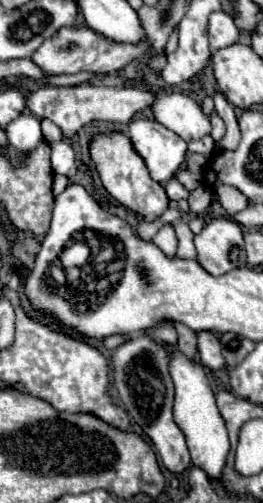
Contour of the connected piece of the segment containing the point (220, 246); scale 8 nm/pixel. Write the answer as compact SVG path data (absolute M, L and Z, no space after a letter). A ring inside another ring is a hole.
M214 217L202 233L194 237L198 263L210 275L224 275L236 267L246 267L242 229L232 219Z

